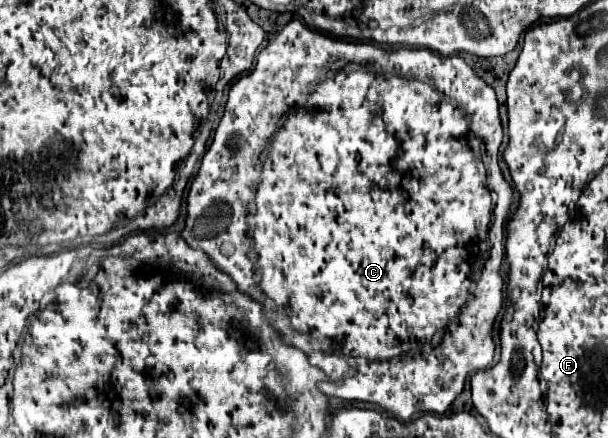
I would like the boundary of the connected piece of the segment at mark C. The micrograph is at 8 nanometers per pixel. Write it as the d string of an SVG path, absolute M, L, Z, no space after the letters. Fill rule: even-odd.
M290 20L284 28L282 28L282 32L274 38L274 40L270 40L268 42L268 46L258 54L258 60L256 60L256 66L254 66L254 70L252 72L248 72L248 74L244 74L242 78L238 78L238 82L234 82L232 84L232 88L230 88L230 92L228 92L228 102L226 102L226 110L224 110L224 116L222 116L222 120L220 120L220 124L218 124L218 128L216 128L216 132L214 132L214 140L212 140L212 146L206 150L206 156L204 156L204 160L202 160L202 164L200 164L200 170L198 170L198 174L194 176L194 180L192 180L192 190L188 192L188 198L186 198L186 210L188 210L188 216L186 216L186 226L184 226L184 230L182 230L182 238L188 242L188 246L190 248L194 248L194 250L202 250L208 258L210 258L210 262L220 270L220 272L224 272L224 274L228 274L234 282L236 282L236 286L238 286L238 290L242 292L242 294L248 294L252 300L256 300L256 302L260 302L262 306L264 306L264 312L266 312L266 316L268 316L268 320L270 320L270 326L280 334L280 338L288 344L288 346L298 346L298 350L302 350L302 352L306 352L308 354L308 358L310 358L310 364L314 364L316 366L316 358L320 356L320 358L326 358L324 360L324 364L320 366L324 372L326 372L326 376L328 376L328 380L326 382L320 382L318 384L318 390L322 390L326 396L334 396L334 398L340 398L340 400L358 400L358 402L370 402L370 404L378 404L384 412L388 412L388 414L392 414L394 418L400 418L400 420L404 420L404 422L408 422L408 420L412 420L414 416L418 416L418 414L424 414L424 412L434 412L434 414L444 414L446 410L448 410L448 406L454 402L454 398L462 392L462 388L464 388L464 382L466 382L466 378L468 378L468 374L472 372L472 370L484 370L484 368L488 368L490 364L492 364L492 358L494 358L494 348L496 348L496 344L494 344L494 338L492 338L492 332L494 332L494 324L496 324L496 316L498 316L498 312L500 312L500 308L502 308L502 288L504 288L504 278L502 278L502 274L500 274L500 268L502 268L502 264L504 263L505 259L505 246L504 240L506 240L506 224L508 224L508 220L510 220L510 206L512 206L512 199L513 199L513 187L505 180L502 170L500 170L500 166L498 166L498 150L500 150L500 144L502 144L502 138L504 138L504 132L502 132L502 122L500 122L500 112L498 112L498 100L496 100L496 92L494 92L494 88L492 86L488 86L476 72L474 72L474 68L472 66L468 66L466 64L466 60L462 58L462 56L442 56L442 54L438 54L438 52L434 52L434 50L428 50L428 48L398 48L398 50L384 50L384 48L380 48L380 46L376 46L376 44L370 44L370 42L348 42L348 40L340 40L340 38L332 38L332 36L328 36L328 34L324 34L324 32L320 32L320 30L314 30L314 28L310 28L310 26L306 26L304 22L300 22L300 20ZM350 64L360 64L356 70L346 70L344 66L350 66ZM314 84L314 90L310 90L308 94L306 94L306 100L304 102L300 102L298 106L296 106L296 102L298 102L298 96L302 96L310 86ZM284 116L284 124L276 130L276 124L280 122L280 118ZM476 136L484 142L484 164L486 164L486 168L488 168L488 176L486 176L486 168L484 168L484 164L482 164L482 150L480 150L480 140L476 138ZM264 144L266 144L266 150L264 150L264 166L262 166L262 172L260 172L260 184L258 184L258 188L256 188L256 198L254 198L254 182L258 182L258 170L260 170L260 154L262 154L262 148L264 148ZM490 192L492 194L496 194L496 202L494 202L494 226L490 226L492 224L492 200L490 200ZM254 212L254 218L256 218L256 226L252 228L252 242L250 242L250 238L246 236L246 232L248 232L248 216ZM274 306L278 308L278 310L286 310L286 314L288 314L288 318L290 318L290 322L288 322L288 318L284 316L284 314L280 314L280 312L276 312L274 310ZM438 334L444 334L442 336L442 340L440 340L440 344L438 346L434 346L434 348L430 348L430 350L424 350L432 340L434 340L434 336L438 336ZM316 340L336 340L338 342L338 348L340 348L340 352L346 356L342 356L342 354L338 354L338 352L332 352L332 350L324 350Z

